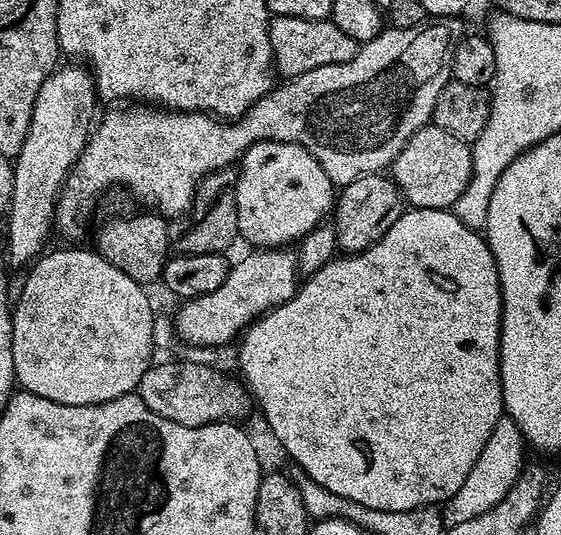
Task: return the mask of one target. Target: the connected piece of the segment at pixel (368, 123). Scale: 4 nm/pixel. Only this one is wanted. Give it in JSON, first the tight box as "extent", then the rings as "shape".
{"extent":[54,22,454,241],"shape":[[[428,22],[410,30],[385,27],[373,40],[361,43],[358,54],[350,58],[350,62],[320,64],[306,74],[293,76],[281,88],[280,85],[273,87],[261,100],[251,104],[244,115],[234,120],[195,110],[165,110],[160,106],[113,107],[116,108],[113,112],[99,117],[88,137],[88,144],[60,186],[54,213],[58,232],[60,228],[61,234],[68,239],[65,241],[79,241],[76,239],[83,234],[96,199],[111,184],[128,184],[133,198],[141,200],[145,209],[165,218],[180,216],[196,196],[196,180],[227,164],[235,165],[247,148],[263,140],[301,144],[320,163],[322,170],[326,170],[336,186],[354,182],[354,178],[359,176],[383,173],[406,146],[408,139],[431,121],[438,94],[442,94],[444,87],[452,80],[454,39],[451,30],[444,24],[447,23]]]}

